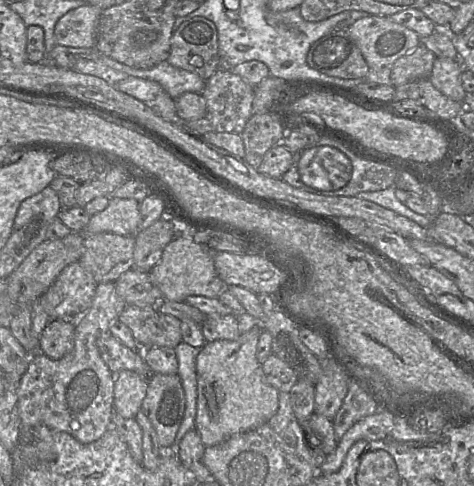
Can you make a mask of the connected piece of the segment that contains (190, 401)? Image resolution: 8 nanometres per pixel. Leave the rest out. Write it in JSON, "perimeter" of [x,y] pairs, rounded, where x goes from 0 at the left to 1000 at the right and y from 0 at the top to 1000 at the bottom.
{"perimeter":[[[390,704],[378,706],[371,716],[376,765],[390,811],[390,850],[384,870],[371,893],[361,926],[376,936],[378,912],[390,893],[414,881],[411,860],[416,852],[416,767],[414,737],[424,716],[407,714]]]}

